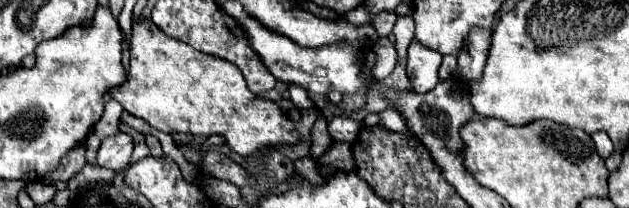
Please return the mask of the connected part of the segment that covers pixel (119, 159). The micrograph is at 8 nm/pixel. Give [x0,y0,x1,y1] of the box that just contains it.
[97,131,133,171]

